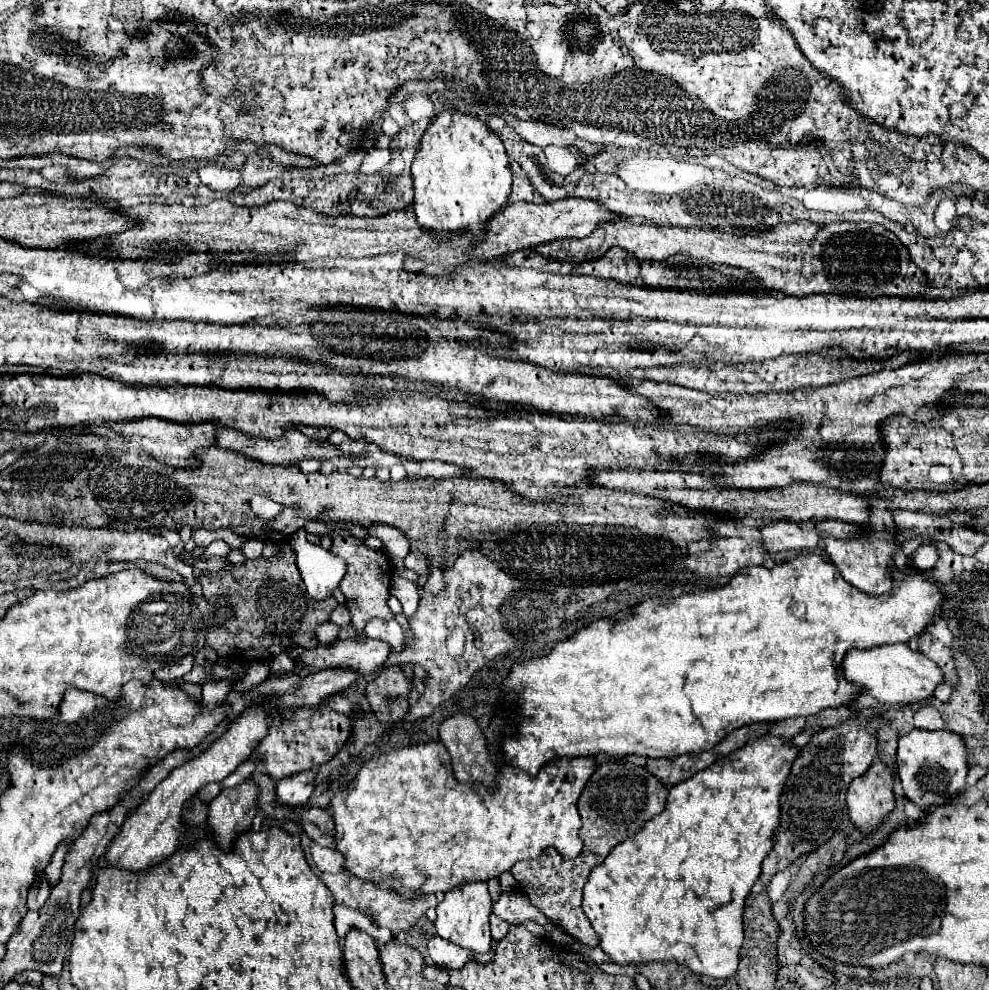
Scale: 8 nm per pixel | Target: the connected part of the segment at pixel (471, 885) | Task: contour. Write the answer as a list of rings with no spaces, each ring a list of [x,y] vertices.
[[[465,882],[465,886],[445,892],[445,898],[437,904],[437,920],[435,920],[437,934],[457,946],[469,948],[479,954],[487,954],[491,946],[491,932],[489,932],[491,906],[493,900],[489,896],[485,882]]]

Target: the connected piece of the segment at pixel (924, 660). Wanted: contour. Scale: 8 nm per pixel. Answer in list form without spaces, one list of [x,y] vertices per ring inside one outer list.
[[[885,644],[869,650],[849,650],[843,660],[843,674],[849,682],[859,684],[881,704],[915,704],[929,700],[937,684],[943,682],[943,670],[921,652],[913,652],[909,644]]]

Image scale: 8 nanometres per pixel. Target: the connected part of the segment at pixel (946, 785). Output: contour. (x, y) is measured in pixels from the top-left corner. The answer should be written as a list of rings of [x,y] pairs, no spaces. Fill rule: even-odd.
[[[913,728],[911,732],[899,738],[897,748],[897,774],[903,784],[905,798],[913,804],[927,808],[927,806],[943,806],[957,798],[959,792],[965,788],[967,778],[967,750],[965,740],[951,732],[951,730],[919,730]]]

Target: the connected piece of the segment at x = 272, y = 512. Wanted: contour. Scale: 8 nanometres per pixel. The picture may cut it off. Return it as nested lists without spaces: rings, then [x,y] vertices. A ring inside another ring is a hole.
[[[253,496],[253,498],[251,498],[251,510],[253,510],[259,518],[263,518],[263,520],[273,520],[273,518],[279,514],[281,506],[273,504],[271,498]]]

